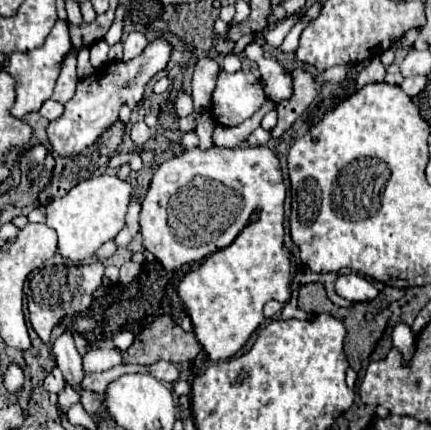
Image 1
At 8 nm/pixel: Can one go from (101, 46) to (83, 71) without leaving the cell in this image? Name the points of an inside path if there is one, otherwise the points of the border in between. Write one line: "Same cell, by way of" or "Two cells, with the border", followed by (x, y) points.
Two cells, with the border (88, 48), (90, 62), (95, 69)

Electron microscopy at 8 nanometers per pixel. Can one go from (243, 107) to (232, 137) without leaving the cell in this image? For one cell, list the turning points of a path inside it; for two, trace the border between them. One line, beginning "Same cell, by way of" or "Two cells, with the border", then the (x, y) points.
Two cells, with the border (218, 124), (229, 127), (241, 125), (241, 123), (244, 123), (257, 113), (267, 97)

